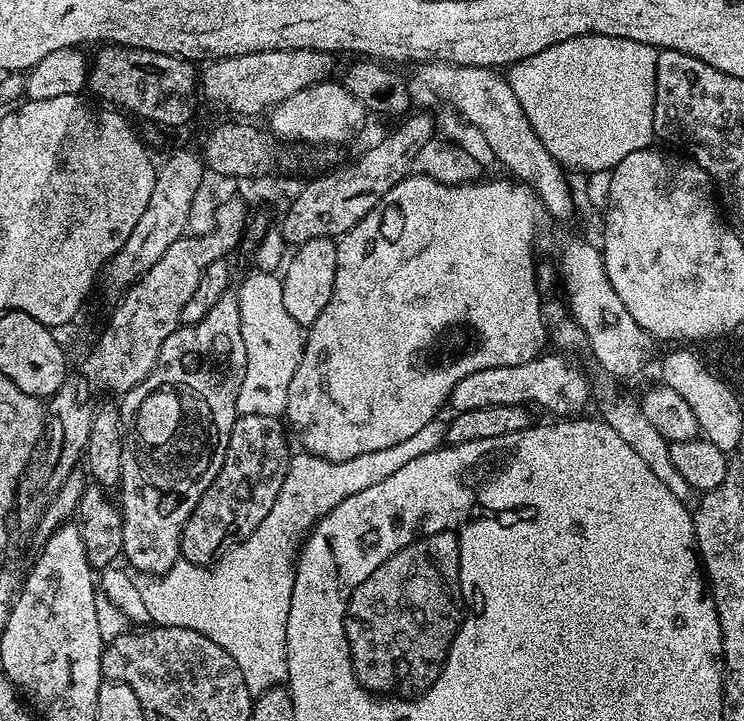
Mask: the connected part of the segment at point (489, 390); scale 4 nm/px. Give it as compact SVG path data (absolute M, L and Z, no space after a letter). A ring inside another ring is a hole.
M541 354L536 357L535 360L527 360L526 362L522 362L518 366L494 366L490 370L478 370L474 374L466 374L466 378L462 378L462 382L458 382L458 386L454 386L454 390L452 391L452 399L450 401L450 408L453 413L459 413L464 411L470 411L475 409L481 409L482 407L488 406L518 406L525 405L531 406L533 409L536 408L545 408L548 412L553 412L553 417L556 418L572 418L577 414L583 413L580 412L584 407L588 404L588 380L583 376L582 373L579 372L578 369L575 368L574 365L571 364L569 357L564 354L556 354L560 356L548 356L549 354Z

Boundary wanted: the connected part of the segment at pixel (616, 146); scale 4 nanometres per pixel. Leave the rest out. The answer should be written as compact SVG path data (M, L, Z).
M576 36L511 65L506 79L542 146L565 169L581 168L582 173L589 174L611 170L626 154L634 154L634 150L653 143L657 55L652 45L624 40L621 36Z

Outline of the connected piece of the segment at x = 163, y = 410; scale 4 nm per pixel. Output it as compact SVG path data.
M235 291L223 292L210 306L208 313L196 324L186 324L176 329L166 342L162 342L162 350L158 354L158 362L154 370L138 386L131 388L129 392L123 393L119 401L120 418L124 422L124 445L122 446L122 474L120 475L120 487L118 489L118 507L120 513L124 515L122 521L122 542L123 559L128 559L138 571L144 572L149 577L163 576L170 566L174 566L176 560L181 559L180 555L180 535L184 529L178 521L188 520L191 512L198 506L199 499L211 483L215 476L222 470L223 459L226 458L227 442L230 441L231 428L237 418L236 403L238 402L238 390L242 386L242 378L246 374L246 342L242 338L242 314L240 313L240 297Z

